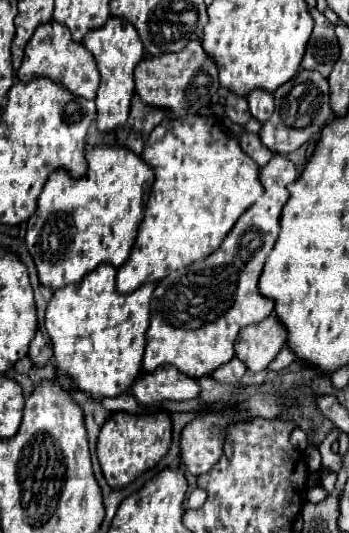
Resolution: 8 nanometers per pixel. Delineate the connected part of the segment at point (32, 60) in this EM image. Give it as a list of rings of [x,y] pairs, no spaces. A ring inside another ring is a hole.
[[[50,21],[46,25],[40,25],[32,39],[28,41],[22,67],[16,71],[16,77],[20,81],[32,81],[36,77],[48,77],[50,81],[58,83],[66,91],[80,95],[84,99],[94,99],[98,91],[98,67],[92,59],[90,51],[82,47],[82,43],[74,43],[72,35],[66,27],[62,27],[56,21]]]

